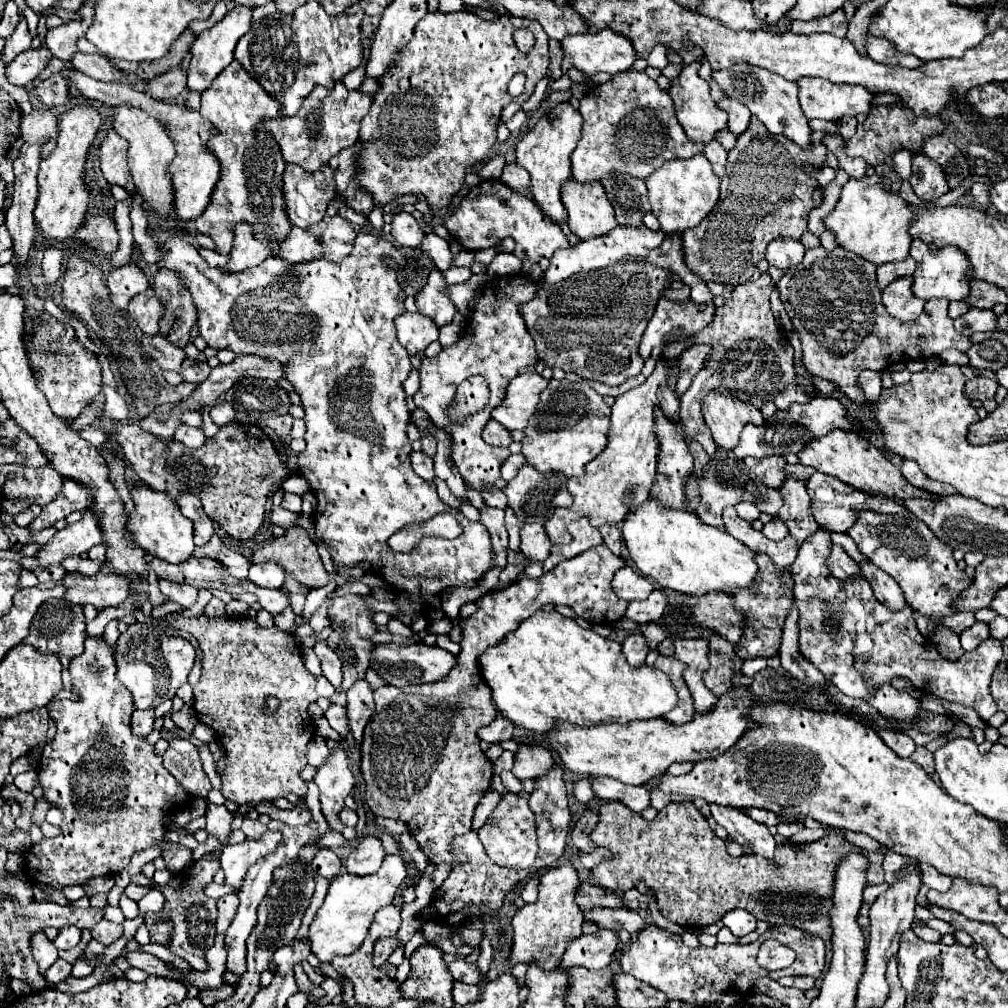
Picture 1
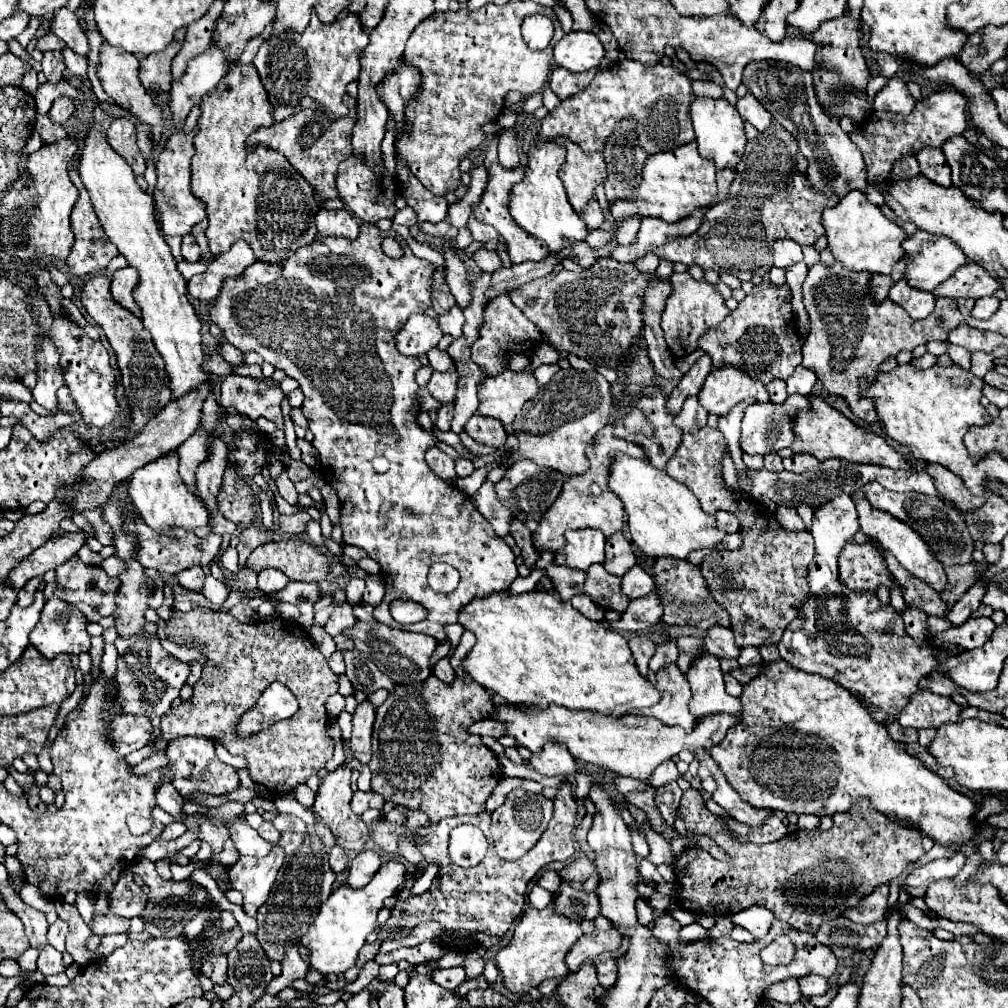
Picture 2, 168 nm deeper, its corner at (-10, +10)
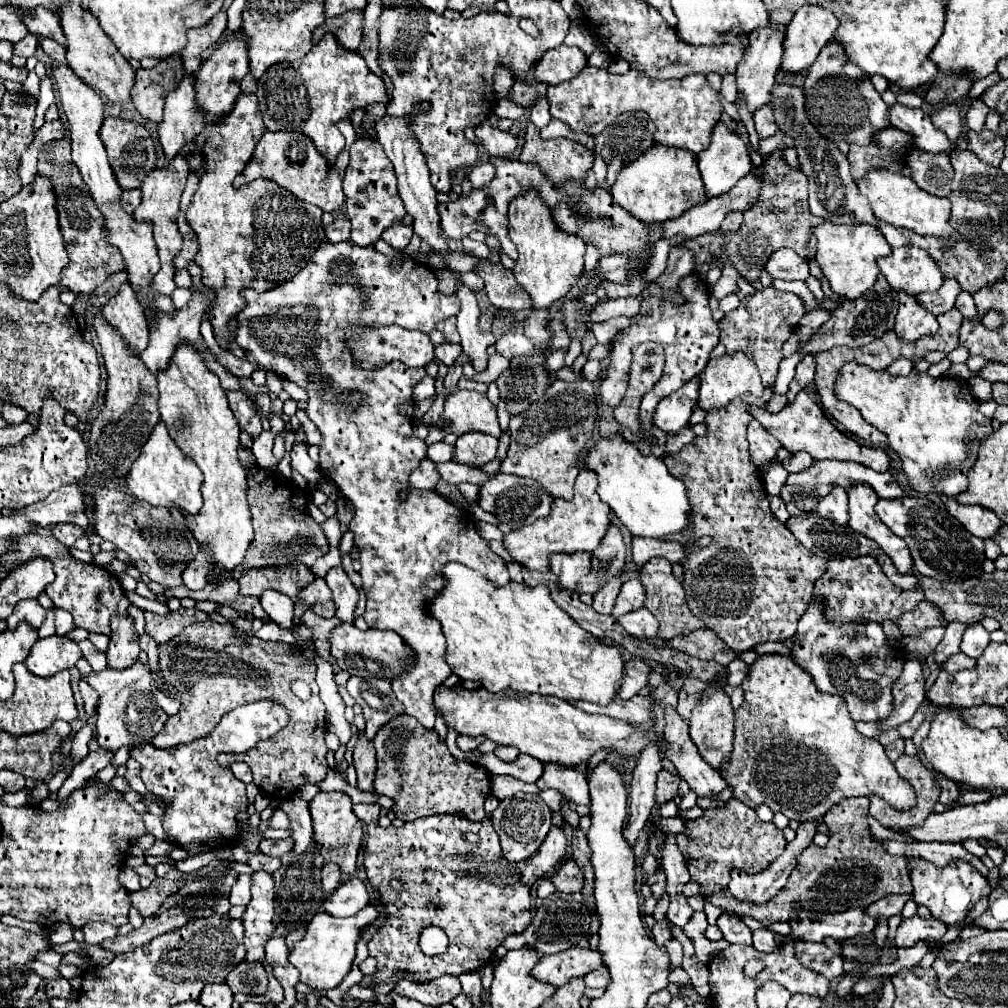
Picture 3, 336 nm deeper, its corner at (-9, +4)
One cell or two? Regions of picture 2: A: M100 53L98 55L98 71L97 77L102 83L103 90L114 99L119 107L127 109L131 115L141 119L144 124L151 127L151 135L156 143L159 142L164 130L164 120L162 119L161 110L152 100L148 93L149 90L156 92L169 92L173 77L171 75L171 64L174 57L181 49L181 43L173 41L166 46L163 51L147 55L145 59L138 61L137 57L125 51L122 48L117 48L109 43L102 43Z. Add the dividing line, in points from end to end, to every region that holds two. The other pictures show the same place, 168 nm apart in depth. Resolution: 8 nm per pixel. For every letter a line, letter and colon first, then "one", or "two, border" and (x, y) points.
A: two, border (139, 61), (138, 78), (148, 90)

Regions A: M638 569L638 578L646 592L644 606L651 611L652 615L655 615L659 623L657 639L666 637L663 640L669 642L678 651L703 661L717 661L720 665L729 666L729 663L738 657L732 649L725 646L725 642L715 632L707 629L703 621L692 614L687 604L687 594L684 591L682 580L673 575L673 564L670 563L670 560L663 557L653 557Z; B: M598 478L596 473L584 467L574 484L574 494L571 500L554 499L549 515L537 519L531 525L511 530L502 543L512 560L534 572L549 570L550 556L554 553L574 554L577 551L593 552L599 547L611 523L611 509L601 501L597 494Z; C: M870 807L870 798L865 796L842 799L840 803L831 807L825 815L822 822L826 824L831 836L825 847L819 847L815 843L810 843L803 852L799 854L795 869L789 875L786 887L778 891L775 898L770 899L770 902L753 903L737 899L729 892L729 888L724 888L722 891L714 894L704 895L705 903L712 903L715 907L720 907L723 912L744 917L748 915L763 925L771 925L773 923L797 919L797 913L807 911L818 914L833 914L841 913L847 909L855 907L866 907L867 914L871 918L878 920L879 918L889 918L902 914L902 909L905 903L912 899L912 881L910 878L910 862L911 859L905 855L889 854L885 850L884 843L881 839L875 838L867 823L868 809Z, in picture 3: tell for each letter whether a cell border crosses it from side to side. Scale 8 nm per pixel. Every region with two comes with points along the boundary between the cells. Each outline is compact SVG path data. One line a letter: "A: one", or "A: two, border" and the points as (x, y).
A: two, border (706, 629), (698, 628), (694, 631), (674, 636), (669, 641)
B: one
C: two, border (911, 894), (887, 894), (867, 906)

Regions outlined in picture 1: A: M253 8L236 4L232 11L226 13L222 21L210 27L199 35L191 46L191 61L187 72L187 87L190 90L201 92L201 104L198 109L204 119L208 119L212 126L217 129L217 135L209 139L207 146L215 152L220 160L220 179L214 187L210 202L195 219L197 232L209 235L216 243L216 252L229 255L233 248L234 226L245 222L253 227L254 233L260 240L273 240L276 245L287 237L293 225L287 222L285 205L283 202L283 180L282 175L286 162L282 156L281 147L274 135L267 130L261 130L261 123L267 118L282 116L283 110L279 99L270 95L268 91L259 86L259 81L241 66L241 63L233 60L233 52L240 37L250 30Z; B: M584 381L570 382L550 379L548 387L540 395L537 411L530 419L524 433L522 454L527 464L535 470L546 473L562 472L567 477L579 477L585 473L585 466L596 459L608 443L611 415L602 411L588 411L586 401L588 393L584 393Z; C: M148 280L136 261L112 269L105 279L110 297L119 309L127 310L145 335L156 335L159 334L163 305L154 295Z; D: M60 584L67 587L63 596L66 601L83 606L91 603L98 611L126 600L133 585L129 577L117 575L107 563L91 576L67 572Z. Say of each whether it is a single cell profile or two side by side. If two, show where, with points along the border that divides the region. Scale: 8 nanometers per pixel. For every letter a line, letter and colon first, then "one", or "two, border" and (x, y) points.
A: two, border (232, 59), (216, 76), (201, 92)
B: one
C: two, border (150, 288), (136, 294), (127, 303), (127, 309)
D: one

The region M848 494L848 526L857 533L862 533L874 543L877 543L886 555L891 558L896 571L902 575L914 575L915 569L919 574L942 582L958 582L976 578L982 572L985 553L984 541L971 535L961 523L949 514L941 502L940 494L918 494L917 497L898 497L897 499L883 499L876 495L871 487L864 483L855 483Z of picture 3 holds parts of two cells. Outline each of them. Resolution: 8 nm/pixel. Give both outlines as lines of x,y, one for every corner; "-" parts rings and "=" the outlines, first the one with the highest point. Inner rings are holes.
855,483
848,494
848,526
877,543
891,558
896,571
902,575
914,575
915,563
907,545
897,537
874,511
879,496
864,483
=
918,494
917,497
879,498
874,511
897,537
903,539
914,559
919,574
942,582
958,582
976,578
982,572
984,541
971,535
949,514
940,494

